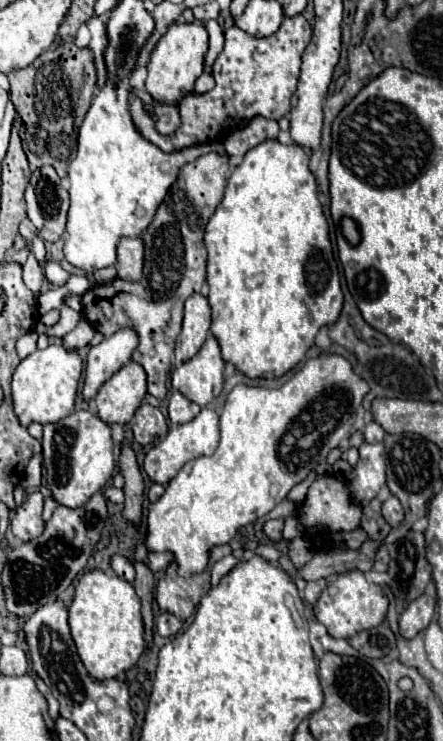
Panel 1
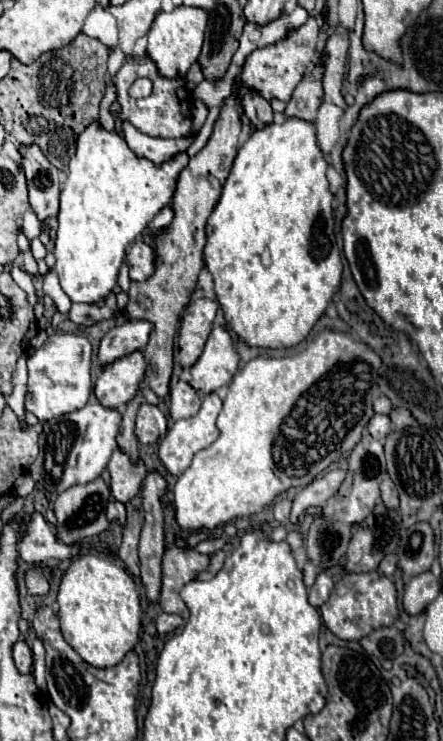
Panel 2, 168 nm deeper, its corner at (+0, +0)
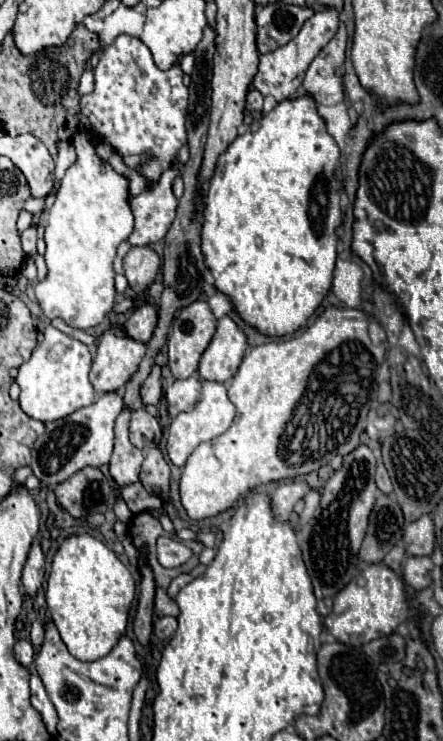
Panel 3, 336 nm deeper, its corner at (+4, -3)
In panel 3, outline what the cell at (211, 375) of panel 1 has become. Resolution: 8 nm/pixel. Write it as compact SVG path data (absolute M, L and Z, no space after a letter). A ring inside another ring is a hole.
M222 316L218 320L216 334L202 354L198 372L204 380L226 382L236 374L244 352L248 348L246 334L238 328L238 324L230 316Z

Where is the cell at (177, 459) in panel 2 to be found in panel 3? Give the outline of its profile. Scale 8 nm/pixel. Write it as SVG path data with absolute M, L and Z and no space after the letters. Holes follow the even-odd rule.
M202 382L202 400L200 404L190 410L190 412L182 412L178 414L172 424L170 424L170 434L168 434L168 442L166 442L166 452L168 458L176 464L176 466L184 466L188 456L194 452L194 448L200 442L208 442L212 438L218 438L220 434L224 434L230 428L230 422L234 420L234 404L228 400L226 394L226 386L220 382Z

